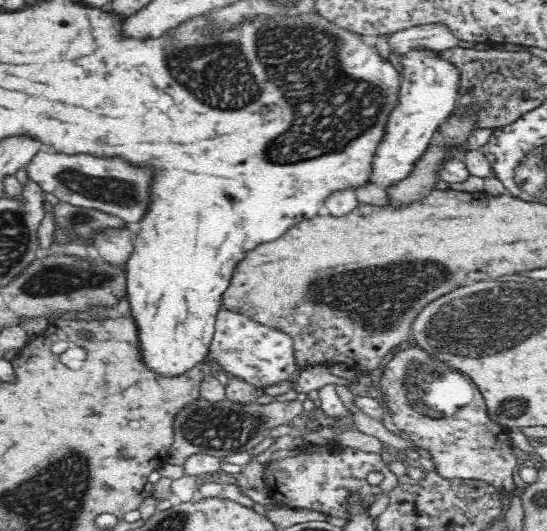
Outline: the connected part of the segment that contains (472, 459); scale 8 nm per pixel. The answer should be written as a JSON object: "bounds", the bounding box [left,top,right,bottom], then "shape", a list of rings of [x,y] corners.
{"bounds":[380,346,521,496],"shape":[[[416,346],[394,355],[380,379],[385,405],[389,409],[393,423],[409,435],[415,445],[429,451],[431,458],[428,465],[441,477],[482,481],[487,483],[487,486],[497,489],[499,495],[509,496],[515,491],[513,475],[521,455],[514,448],[508,430],[487,419],[485,402],[481,395],[477,395],[477,387],[473,391],[473,387],[469,387],[469,383],[465,383],[461,375],[453,375],[453,371],[445,371],[441,367],[445,365],[435,363],[435,360]]]}

